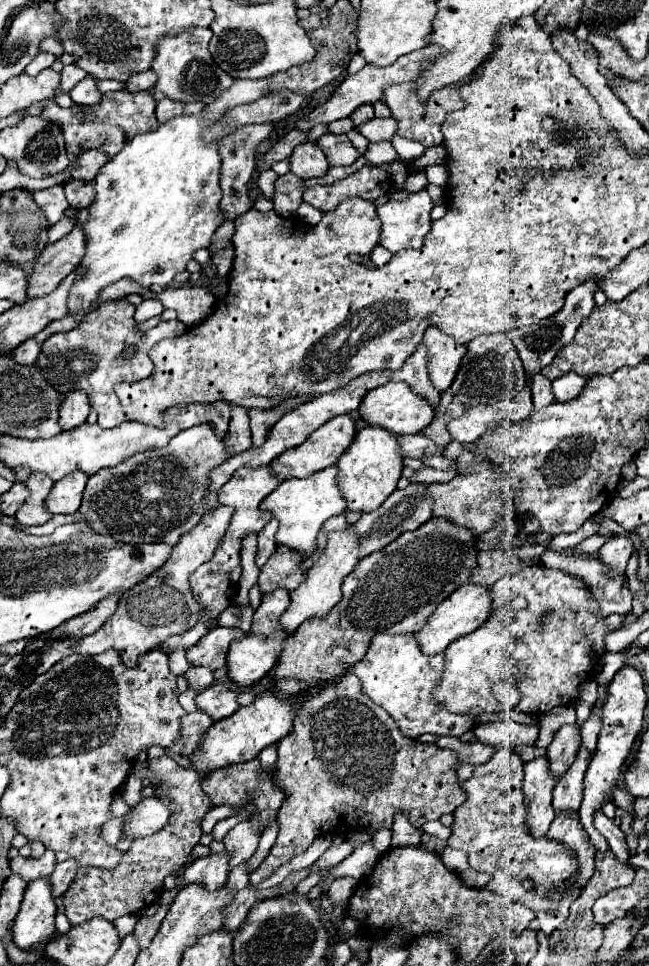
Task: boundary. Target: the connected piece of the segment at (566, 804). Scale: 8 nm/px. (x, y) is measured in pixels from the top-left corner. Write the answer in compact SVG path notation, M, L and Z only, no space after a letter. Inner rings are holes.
M582 746L578 750L576 762L558 780L558 784L554 788L552 806L554 806L556 816L564 814L564 812L566 814L578 814L578 808L580 808L580 802L582 802L582 778L584 778L588 764L590 764L590 752Z

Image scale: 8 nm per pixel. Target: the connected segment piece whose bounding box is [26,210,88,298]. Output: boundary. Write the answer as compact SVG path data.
M80 210L76 228L64 238L60 238L58 242L48 244L44 252L36 258L32 272L28 274L28 290L26 290L28 298L40 298L50 294L80 264L86 252L86 244L84 244L86 236L82 230L86 218L88 218L88 210Z

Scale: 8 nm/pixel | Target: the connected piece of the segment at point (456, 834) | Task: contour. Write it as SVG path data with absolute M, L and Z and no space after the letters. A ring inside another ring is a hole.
M512 752L512 758L504 768L482 778L472 776L470 780L464 780L462 786L468 798L462 806L456 808L448 846L468 852L470 866L478 872L486 872L492 876L492 882L488 882L490 890L500 888L500 872L512 874L512 878L516 880L514 898L536 912L540 930L550 936L566 920L570 904L580 894L580 888L570 888L570 892L566 892L566 880L572 878L576 872L574 854L570 854L566 846L558 846L558 842L546 842L546 838L530 836L524 824L526 806L520 778L524 778L524 762L516 752ZM550 890L564 892L554 914L548 914L552 906L552 902L548 900Z

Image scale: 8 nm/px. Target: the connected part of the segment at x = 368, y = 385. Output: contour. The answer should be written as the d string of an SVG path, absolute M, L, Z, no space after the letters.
M370 372L370 374L362 374L362 376L354 378L352 382L348 382L346 386L342 386L342 388L338 388L338 390L334 390L334 392L316 396L314 400L310 400L310 402L306 402L306 404L294 408L292 412L284 414L284 416L278 420L278 424L272 428L270 436L266 438L266 442L264 442L262 448L250 448L250 450L246 450L246 452L242 452L242 454L236 454L236 456L232 456L230 460L226 460L222 466L218 466L218 468L212 470L212 474L210 474L210 494L216 494L216 490L218 490L220 486L224 486L224 484L232 478L234 470L238 470L240 466L250 466L250 468L266 466L266 464L270 464L272 458L276 458L278 454L282 454L282 452L286 452L286 450L290 450L290 448L302 444L316 428L320 428L320 426L322 426L324 422L328 422L330 418L340 416L340 414L350 414L350 412L358 410L362 398L364 398L370 390L374 390L374 388L378 386L378 384L374 384L374 380L376 380L376 378L374 378L372 372Z

